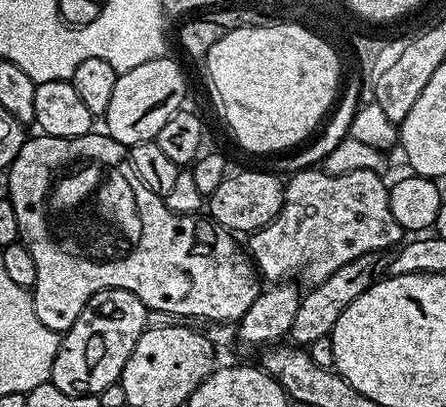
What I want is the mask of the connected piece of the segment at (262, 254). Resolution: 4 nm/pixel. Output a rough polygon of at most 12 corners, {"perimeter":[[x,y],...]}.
{"perimeter":[[298,172],[247,236],[272,285],[399,248],[385,176]]}

